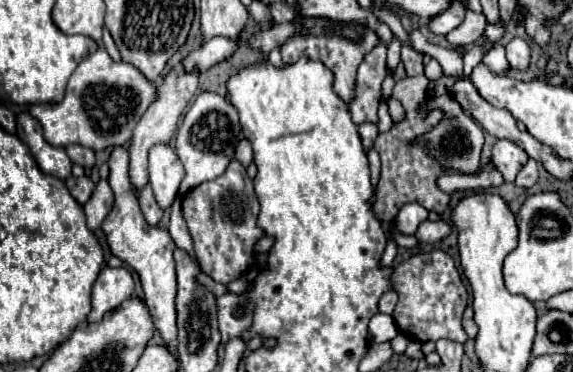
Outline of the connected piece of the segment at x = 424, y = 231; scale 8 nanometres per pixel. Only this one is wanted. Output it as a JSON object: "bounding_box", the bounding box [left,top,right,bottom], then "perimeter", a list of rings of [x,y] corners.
{"bounding_box":[415,221,451,243],"perimeter":[[[423,221],[421,225],[419,225],[419,229],[417,229],[417,233],[415,233],[415,237],[419,239],[419,241],[423,241],[423,243],[437,243],[437,241],[441,241],[441,239],[445,239],[447,235],[451,233],[451,225],[449,223],[445,223],[445,221],[437,221],[437,223],[433,223],[433,221]]]}

